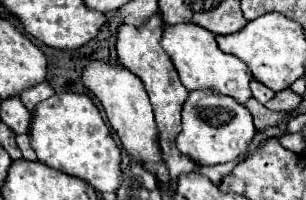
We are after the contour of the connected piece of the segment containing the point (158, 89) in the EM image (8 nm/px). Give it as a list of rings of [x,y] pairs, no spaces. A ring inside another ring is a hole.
[[[152,18],[148,24],[138,26],[138,28],[130,26],[130,24],[122,24],[118,28],[116,52],[118,52],[118,62],[128,66],[128,70],[132,70],[144,82],[144,88],[150,96],[150,104],[154,108],[162,162],[168,168],[170,184],[174,184],[174,178],[178,178],[180,172],[192,172],[198,168],[198,164],[192,158],[188,158],[186,154],[178,152],[176,142],[174,142],[176,136],[180,134],[180,110],[182,110],[184,100],[188,98],[188,90],[178,80],[178,74],[174,70],[170,56],[166,56],[166,52],[160,46],[160,38],[162,38],[162,20],[160,18]]]

